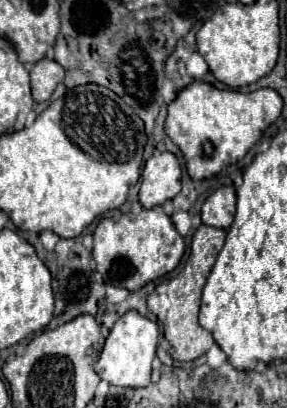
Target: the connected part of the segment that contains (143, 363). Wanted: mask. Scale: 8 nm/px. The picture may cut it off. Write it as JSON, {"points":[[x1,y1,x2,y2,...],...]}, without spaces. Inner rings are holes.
{"points":[[131,309,119,317,105,339,95,371,101,379,117,387,145,387,151,381,151,361,159,343,159,327,155,321,143,317,139,311]]}

